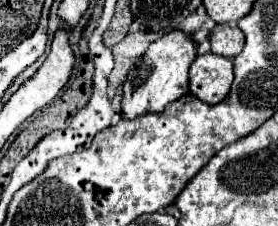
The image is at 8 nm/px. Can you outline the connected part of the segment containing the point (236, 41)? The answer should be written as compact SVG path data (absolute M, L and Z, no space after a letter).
M235 23L215 25L209 37L211 37L211 51L217 55L233 59L235 55L239 55L243 51L245 35Z

